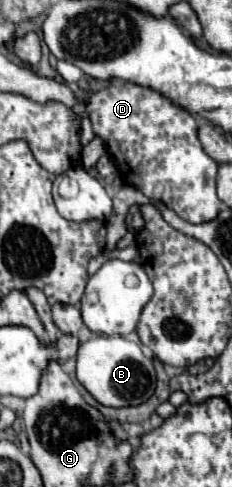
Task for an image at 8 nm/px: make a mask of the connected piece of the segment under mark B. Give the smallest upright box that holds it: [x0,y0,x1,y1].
[77,335,155,407]

